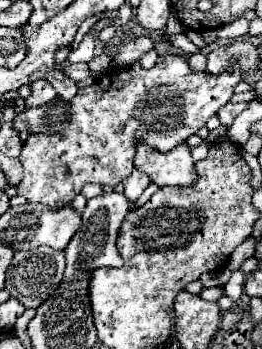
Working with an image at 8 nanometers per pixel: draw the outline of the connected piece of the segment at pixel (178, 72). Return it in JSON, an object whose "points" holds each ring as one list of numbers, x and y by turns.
{"points":[[176,54,160,56,150,70,142,68,140,62,122,68,112,68,112,72,108,70,92,86,78,90,76,98,70,102,72,114,68,128,62,134,28,136,20,152,24,178,18,184,18,194,22,194,32,204,44,204,52,210,60,210,68,206,82,192,86,184,100,184,100,186,120,184,134,168,132,160,134,160,136,144,148,144,158,152,174,150,178,144,186,142,192,134,196,134,202,126,206,126,208,118,230,102,234,94,234,86,240,80,242,74,238,66,232,66,224,74,212,76,208,72,192,70,187,59]]}

